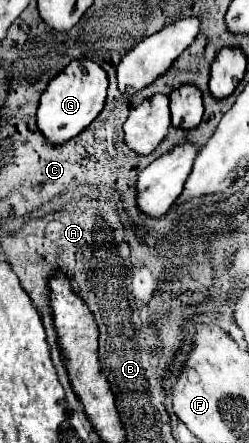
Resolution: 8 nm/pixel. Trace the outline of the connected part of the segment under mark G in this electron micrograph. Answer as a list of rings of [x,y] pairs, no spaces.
[[[72,60],[62,70],[62,74],[50,80],[46,92],[40,98],[40,106],[36,112],[36,124],[42,136],[46,138],[46,142],[52,146],[66,144],[66,140],[72,140],[82,130],[86,130],[90,122],[104,108],[106,88],[108,88],[108,76],[98,64],[94,64],[92,60]]]

